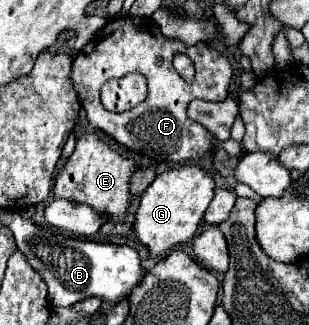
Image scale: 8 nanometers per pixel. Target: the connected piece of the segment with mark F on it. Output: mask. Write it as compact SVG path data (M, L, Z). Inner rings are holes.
M122 16L118 20L110 20L82 48L82 52L72 64L70 78L78 94L78 100L86 110L88 122L132 152L138 152L158 162L184 164L184 162L200 160L212 150L216 150L214 134L208 132L202 124L192 122L186 116L186 108L194 98L222 102L228 96L232 68L220 52L208 48L204 42L186 48L178 38L166 38L158 30L152 18ZM174 52L184 52L194 62L196 72L192 82L186 82L174 70L172 66ZM128 70L138 70L140 74L146 76L148 80L146 100L128 112L120 112L120 114L106 112L100 104L100 86L110 78L120 78L128 74Z

